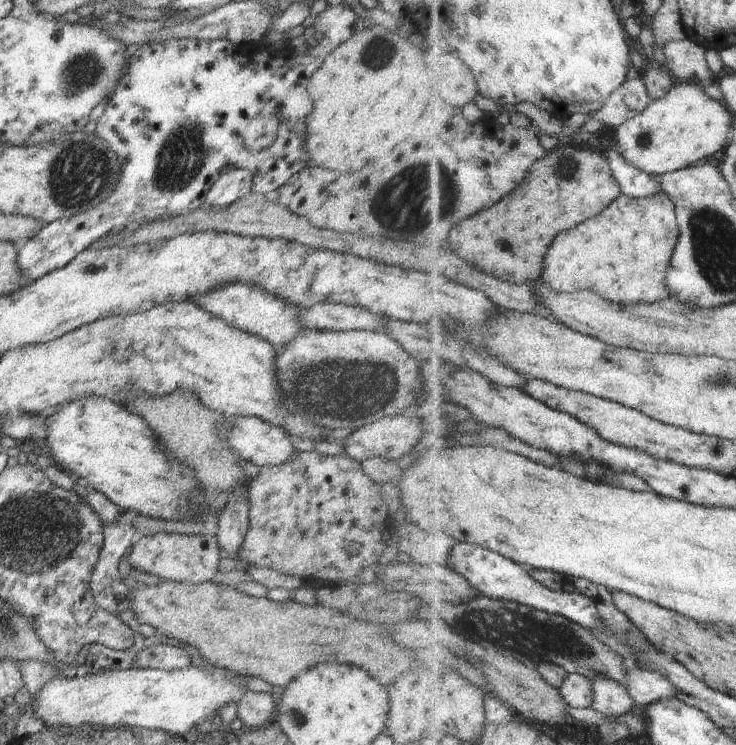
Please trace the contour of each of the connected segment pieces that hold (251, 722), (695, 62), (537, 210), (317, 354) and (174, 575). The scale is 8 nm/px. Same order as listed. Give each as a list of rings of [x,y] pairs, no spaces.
[[[247,691],[237,703],[238,718],[250,728],[260,728],[274,719],[276,699],[270,693]]]
[[[688,38],[670,42],[663,48],[666,66],[676,81],[705,84],[713,81],[716,72],[710,68],[707,48]]]
[[[566,146],[566,148],[558,148],[554,152],[549,152],[546,158],[539,160],[531,168],[528,178],[511,195],[505,196],[492,208],[479,212],[464,220],[462,224],[454,226],[450,238],[446,240],[446,247],[458,253],[468,264],[474,264],[476,268],[498,276],[502,280],[520,285],[535,285],[542,282],[546,255],[552,242],[562,232],[578,228],[588,218],[602,214],[624,194],[622,186],[616,180],[615,173],[612,172],[612,166],[605,151],[584,150],[580,152],[580,150],[582,148]]]
[[[303,329],[294,340],[290,340],[286,346],[274,346],[274,378],[278,376],[278,384],[280,385],[280,398],[282,398],[282,406],[286,410],[290,410],[292,414],[302,413],[308,417],[310,422],[314,422],[314,426],[322,426],[326,430],[334,430],[334,428],[358,430],[362,426],[368,426],[372,422],[376,422],[386,416],[394,416],[400,413],[412,412],[413,410],[425,410],[425,401],[423,399],[422,374],[420,368],[422,363],[412,358],[408,352],[402,350],[399,342],[390,338],[383,331],[368,330],[350,330],[350,331],[334,331],[334,330],[316,330]]]
[[[151,532],[138,536],[130,549],[128,563],[138,572],[161,576],[166,581],[200,584],[211,581],[218,572],[220,550],[217,539],[212,535]]]

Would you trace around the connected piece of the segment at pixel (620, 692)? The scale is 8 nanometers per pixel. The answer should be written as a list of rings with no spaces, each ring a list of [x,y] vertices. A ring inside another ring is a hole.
[[[608,676],[594,678],[594,692],[596,698],[592,707],[602,712],[608,719],[626,716],[636,708],[637,702],[630,694],[629,688]]]

